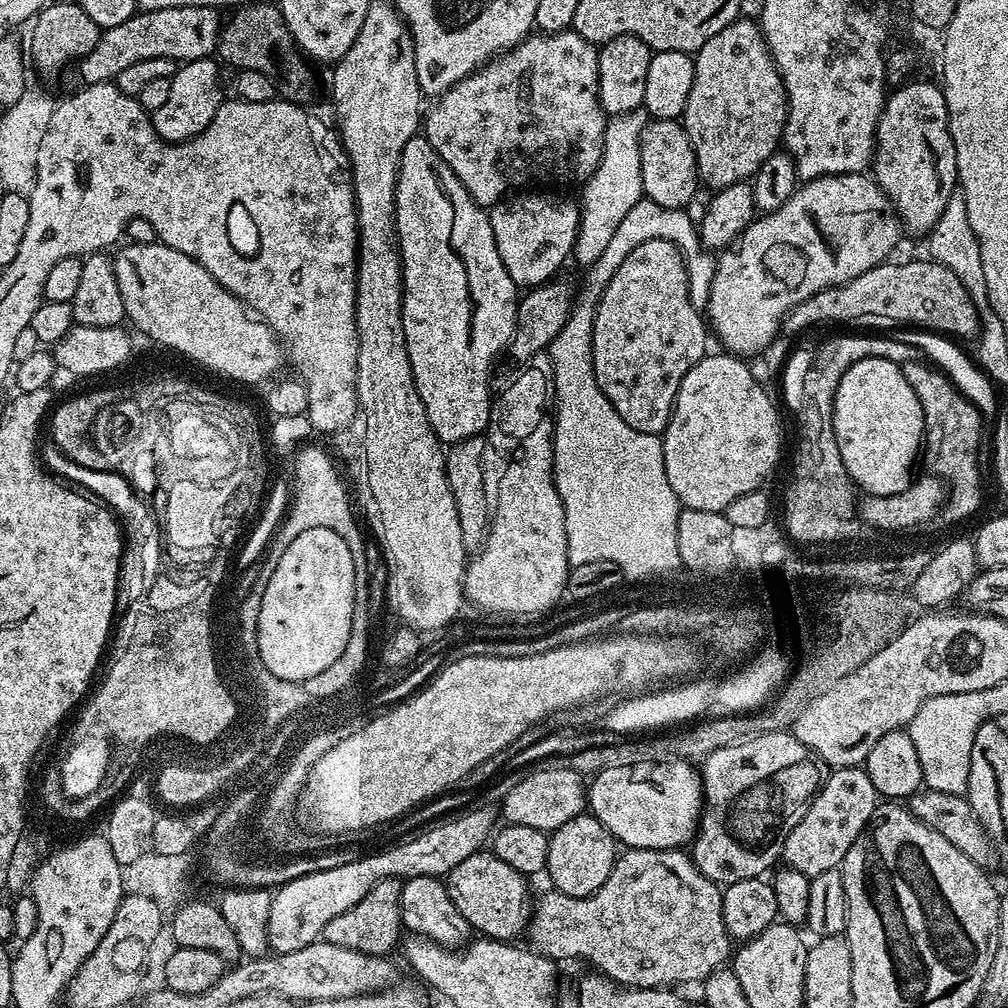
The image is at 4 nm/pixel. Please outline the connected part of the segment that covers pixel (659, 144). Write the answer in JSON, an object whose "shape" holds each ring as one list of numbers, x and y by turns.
{"shape":[[649,119,642,130,641,186,643,195,662,207,685,209,690,198,698,189,696,155,680,120]]}

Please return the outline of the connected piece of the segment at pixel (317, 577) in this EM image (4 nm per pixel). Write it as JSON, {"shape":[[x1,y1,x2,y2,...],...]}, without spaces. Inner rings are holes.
{"shape":[[311,528,298,534,274,566,258,613,258,650,270,672,297,682,322,674,346,650,355,601,356,575,350,546,334,530]]}

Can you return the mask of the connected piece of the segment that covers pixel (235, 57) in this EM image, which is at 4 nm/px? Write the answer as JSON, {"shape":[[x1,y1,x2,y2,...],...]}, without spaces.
{"shape":[[275,3,244,4,229,20,227,17,220,29,220,41,216,43,215,55,225,65,228,63,232,70,258,70,258,74,271,76,278,82,279,91,293,102,303,101,303,96,308,92,309,65,300,49,296,47,294,38]]}

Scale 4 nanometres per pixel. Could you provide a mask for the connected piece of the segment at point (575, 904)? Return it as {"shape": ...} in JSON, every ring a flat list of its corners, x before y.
{"shape":[[630,848,621,851,616,858,616,865,612,867,610,878,594,894,589,896,567,896,555,890,548,893,534,904,534,911,530,917,530,923,526,928,526,936,529,936,531,947,546,956,550,960,563,962,563,960,585,960,593,964,597,973,603,974,627,989,630,988,659,988,667,989,669,986,680,986,676,984,692,984,703,982,711,976,714,970,718,970,729,959,730,937,722,920,722,888,710,878,706,878,696,868,691,855,687,851,674,848,663,848,662,850,650,850,649,848]]}

